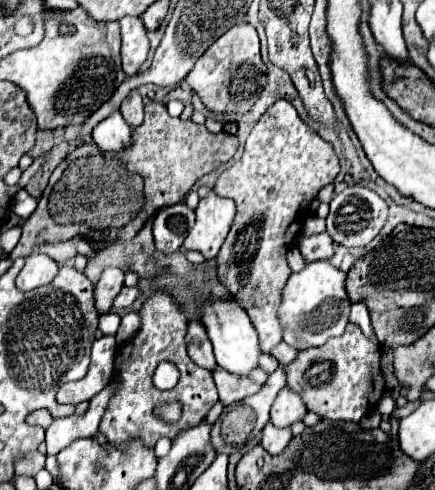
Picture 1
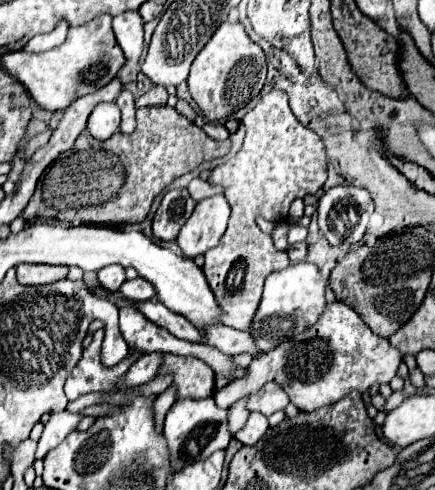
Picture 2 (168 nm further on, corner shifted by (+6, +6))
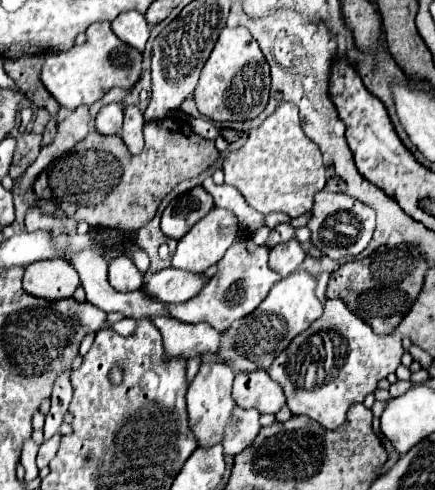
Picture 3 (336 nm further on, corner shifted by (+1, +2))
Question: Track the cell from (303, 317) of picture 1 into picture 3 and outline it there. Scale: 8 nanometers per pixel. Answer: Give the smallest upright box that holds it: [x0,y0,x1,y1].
[218,272,322,372]

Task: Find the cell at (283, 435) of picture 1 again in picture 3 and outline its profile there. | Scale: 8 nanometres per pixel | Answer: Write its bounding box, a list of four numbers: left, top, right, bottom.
[222,406,260,456]

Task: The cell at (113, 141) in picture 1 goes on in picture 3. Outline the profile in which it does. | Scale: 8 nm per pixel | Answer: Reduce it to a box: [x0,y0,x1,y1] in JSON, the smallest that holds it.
[96,104,124,134]

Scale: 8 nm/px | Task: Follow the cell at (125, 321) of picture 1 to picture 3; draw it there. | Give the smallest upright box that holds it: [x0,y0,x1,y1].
[112,318,136,336]

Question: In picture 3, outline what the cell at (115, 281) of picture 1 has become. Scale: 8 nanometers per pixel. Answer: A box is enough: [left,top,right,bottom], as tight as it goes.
[108,256,144,292]

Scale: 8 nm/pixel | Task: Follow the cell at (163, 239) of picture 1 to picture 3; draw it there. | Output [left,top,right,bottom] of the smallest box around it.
[160,186,214,240]

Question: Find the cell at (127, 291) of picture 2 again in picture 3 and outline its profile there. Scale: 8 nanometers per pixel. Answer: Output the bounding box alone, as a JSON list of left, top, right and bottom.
[144,268,208,304]

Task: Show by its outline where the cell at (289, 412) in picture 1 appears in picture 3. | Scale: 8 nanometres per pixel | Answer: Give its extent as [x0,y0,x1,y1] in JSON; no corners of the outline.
[232,370,286,414]

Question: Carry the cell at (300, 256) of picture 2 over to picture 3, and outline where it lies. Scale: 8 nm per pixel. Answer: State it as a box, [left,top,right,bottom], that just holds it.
[268,238,304,278]

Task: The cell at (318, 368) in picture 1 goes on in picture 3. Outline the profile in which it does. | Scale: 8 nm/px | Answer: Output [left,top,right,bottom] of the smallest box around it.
[268,300,404,430]

